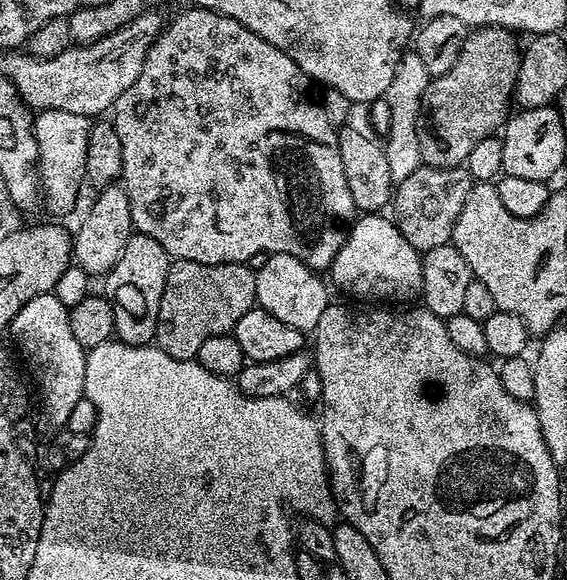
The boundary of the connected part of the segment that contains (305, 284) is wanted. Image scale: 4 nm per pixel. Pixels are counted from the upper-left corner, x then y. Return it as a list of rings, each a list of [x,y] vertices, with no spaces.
[[[274,252],[266,255],[261,262],[255,278],[256,307],[267,310],[267,314],[275,314],[275,318],[279,318],[279,322],[287,322],[287,326],[295,326],[306,334],[312,333],[319,318],[323,318],[323,310],[327,310],[331,303],[322,277],[291,254]]]

